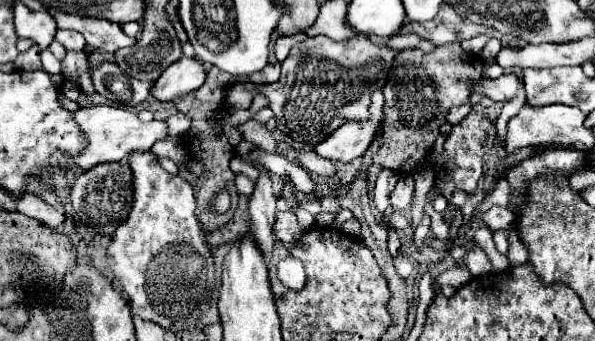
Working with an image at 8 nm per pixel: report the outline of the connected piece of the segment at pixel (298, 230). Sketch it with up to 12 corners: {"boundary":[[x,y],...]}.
{"boundary":[[277,213],[275,235],[291,251],[301,227],[295,213]]}

